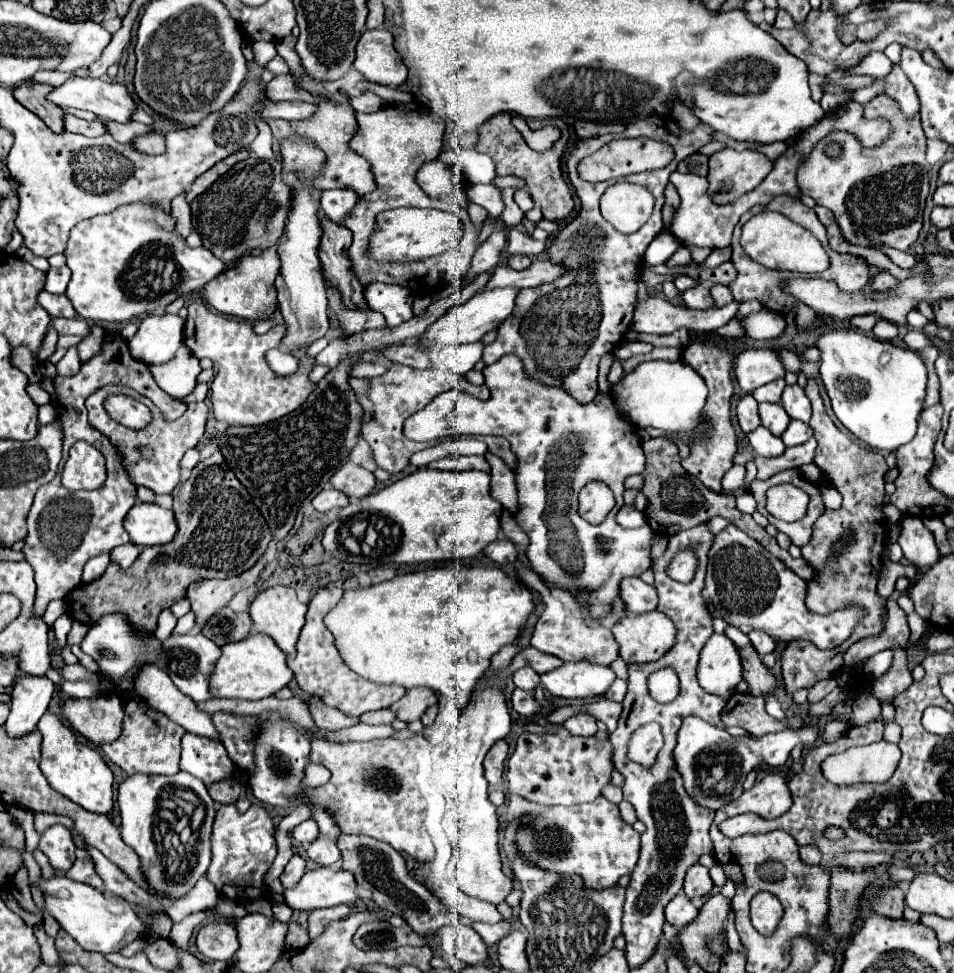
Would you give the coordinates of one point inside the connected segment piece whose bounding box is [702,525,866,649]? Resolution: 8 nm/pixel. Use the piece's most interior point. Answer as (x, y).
(746, 586)

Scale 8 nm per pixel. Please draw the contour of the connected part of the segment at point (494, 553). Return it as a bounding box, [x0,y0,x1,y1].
[484,539,516,565]

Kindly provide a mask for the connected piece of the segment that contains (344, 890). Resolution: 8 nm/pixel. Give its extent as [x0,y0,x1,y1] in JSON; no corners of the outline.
[284,867,356,911]

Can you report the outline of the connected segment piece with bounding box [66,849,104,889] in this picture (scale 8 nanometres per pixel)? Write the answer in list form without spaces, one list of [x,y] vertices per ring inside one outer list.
[[[78,849],[76,851],[76,863],[72,865],[72,869],[66,873],[70,879],[74,881],[80,881],[80,883],[88,883],[90,887],[96,887],[96,889],[102,889],[104,883],[102,879],[96,875],[94,871],[94,863],[90,859],[90,855],[84,851],[84,849]]]

